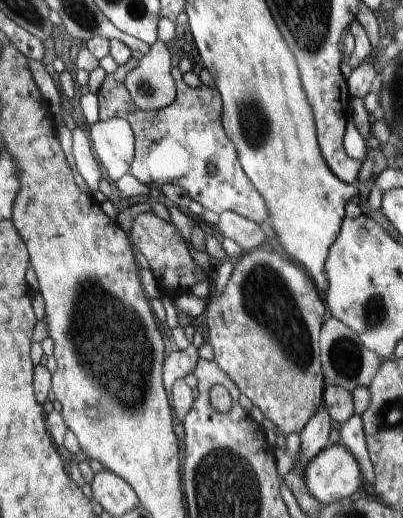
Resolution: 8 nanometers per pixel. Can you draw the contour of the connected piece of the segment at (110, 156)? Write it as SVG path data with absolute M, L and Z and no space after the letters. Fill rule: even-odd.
M99 119L90 125L90 140L101 168L114 182L129 173L135 157L135 136L127 120Z

